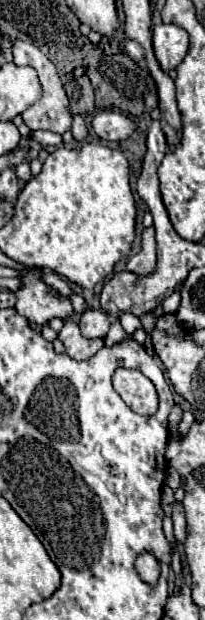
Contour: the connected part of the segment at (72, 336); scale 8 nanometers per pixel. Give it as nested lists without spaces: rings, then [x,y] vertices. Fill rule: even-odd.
[[[67,319],[59,331],[59,339],[65,345],[65,351],[73,359],[89,359],[103,347],[103,339],[87,339],[79,333],[79,325],[73,319]]]

